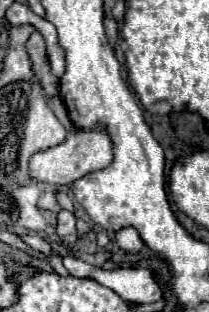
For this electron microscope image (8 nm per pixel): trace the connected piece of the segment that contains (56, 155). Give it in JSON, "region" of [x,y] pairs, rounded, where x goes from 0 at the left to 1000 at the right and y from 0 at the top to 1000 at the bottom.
{"region":[[[340,417],[321,449],[301,462],[273,462],[254,474],[167,487],[139,513],[139,571],[167,583],[225,583],[225,590],[340,590],[368,571],[397,571],[426,551],[502,538],[541,513],[531,455],[512,449],[502,423],[397,423],[397,417]]]}

